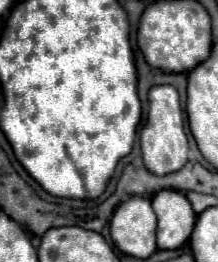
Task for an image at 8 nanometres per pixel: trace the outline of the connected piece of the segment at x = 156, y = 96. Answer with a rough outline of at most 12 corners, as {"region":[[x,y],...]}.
{"region":[[153,86],[141,130],[145,166],[165,176],[187,162],[173,86]]}

